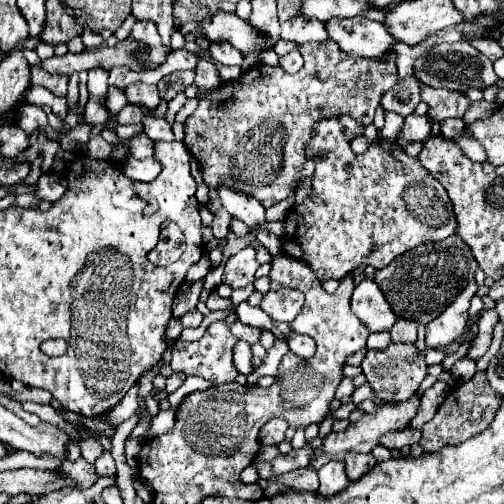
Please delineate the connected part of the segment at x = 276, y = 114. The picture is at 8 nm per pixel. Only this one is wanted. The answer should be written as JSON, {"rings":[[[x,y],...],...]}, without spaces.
{"rings":[[[332,39],[324,41],[324,43],[304,43],[302,45],[302,57],[304,57],[304,67],[296,73],[296,75],[290,75],[286,73],[282,67],[270,67],[270,65],[264,65],[264,63],[258,63],[254,67],[250,67],[240,79],[236,81],[228,81],[228,83],[222,83],[220,87],[212,89],[212,91],[198,91],[198,109],[186,119],[184,127],[186,127],[186,145],[190,149],[190,153],[194,153],[194,157],[198,159],[200,167],[202,167],[202,177],[204,177],[204,183],[208,187],[230,187],[230,189],[242,189],[242,191],[250,191],[254,195],[260,195],[260,199],[264,199],[266,195],[266,189],[268,189],[268,203],[272,205],[272,201],[282,201],[282,199],[288,199],[294,195],[294,191],[298,189],[298,171],[300,167],[306,163],[306,157],[304,157],[304,143],[308,143],[308,135],[312,135],[312,127],[316,125],[316,119],[326,119],[326,117],[336,117],[336,115],[352,115],[352,119],[356,119],[356,123],[360,125],[368,125],[372,123],[374,119],[374,111],[376,107],[380,105],[380,99],[382,95],[392,89],[397,83],[397,67],[396,67],[396,51],[392,49],[392,55],[388,55],[388,59],[384,59],[386,63],[372,63],[370,59],[352,59],[350,55],[344,55],[344,51],[340,51],[336,47],[336,43],[332,43]]]}

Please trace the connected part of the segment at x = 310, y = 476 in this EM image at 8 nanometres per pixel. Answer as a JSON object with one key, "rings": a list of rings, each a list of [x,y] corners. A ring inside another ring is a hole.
{"rings":[[[304,467],[304,469],[296,469],[292,473],[284,473],[278,477],[278,481],[292,487],[294,491],[316,491],[320,485],[318,471],[314,467]]]}

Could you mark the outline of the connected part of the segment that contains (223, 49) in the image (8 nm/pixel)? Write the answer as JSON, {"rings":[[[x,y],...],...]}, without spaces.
{"rings":[[[212,43],[210,53],[214,55],[216,61],[220,61],[224,65],[242,65],[244,63],[244,55],[240,51],[236,51],[236,47],[232,47],[228,43]]]}

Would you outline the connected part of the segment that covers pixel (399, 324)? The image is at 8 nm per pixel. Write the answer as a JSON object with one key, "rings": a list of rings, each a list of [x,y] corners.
{"rings":[[[398,319],[390,331],[392,343],[414,343],[416,329],[418,329],[418,323],[412,323],[410,319]]]}

